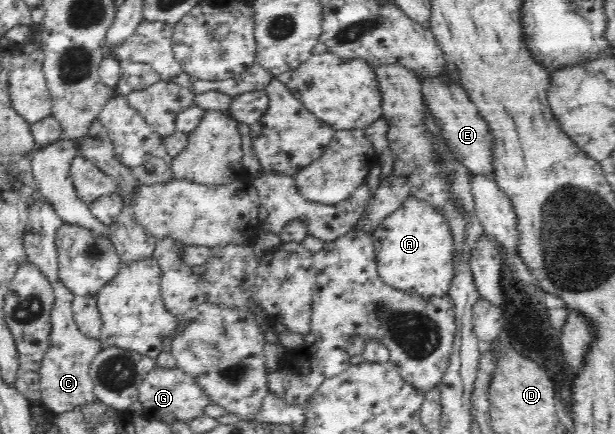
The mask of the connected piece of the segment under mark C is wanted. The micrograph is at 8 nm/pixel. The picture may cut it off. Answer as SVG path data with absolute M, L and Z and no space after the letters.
M59 279L52 285L55 302L52 310L52 332L50 345L41 361L40 400L57 416L69 412L75 407L83 406L95 399L94 382L90 377L90 366L94 358L104 348L100 339L85 336L74 320L72 302L73 294Z

